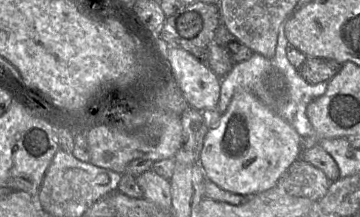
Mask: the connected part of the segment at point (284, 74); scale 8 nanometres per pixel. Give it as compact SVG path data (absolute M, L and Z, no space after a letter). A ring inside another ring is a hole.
M284 20L280 25L273 58L266 58L259 53L253 53L249 59L234 64L232 70L225 77L220 77L221 91L216 109L223 115L237 91L251 92L274 113L287 121L302 138L315 136L306 109L310 102L326 92L329 81L318 84L308 83L288 60L286 49L289 43L285 35L286 23L287 21Z

